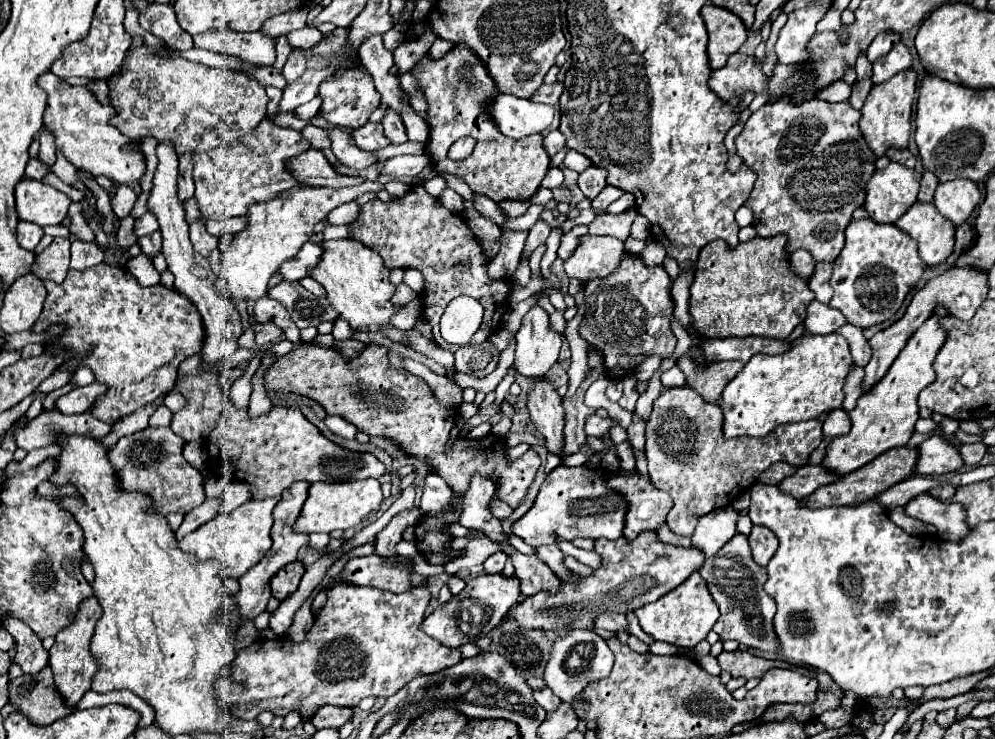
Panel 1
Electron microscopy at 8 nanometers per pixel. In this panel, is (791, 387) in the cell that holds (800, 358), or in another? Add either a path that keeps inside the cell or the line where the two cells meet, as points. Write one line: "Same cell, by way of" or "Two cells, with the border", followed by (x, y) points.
Same cell, by way of (797, 372)

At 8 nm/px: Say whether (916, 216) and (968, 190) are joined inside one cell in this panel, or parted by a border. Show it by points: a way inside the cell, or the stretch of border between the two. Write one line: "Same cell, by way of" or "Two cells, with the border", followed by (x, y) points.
Two cells, with the border (932, 202), (933, 205), (935, 205), (935, 207), (937, 207), (937, 209), (939, 210), (939, 213), (943, 215), (943, 217), (950, 219), (955, 225)

